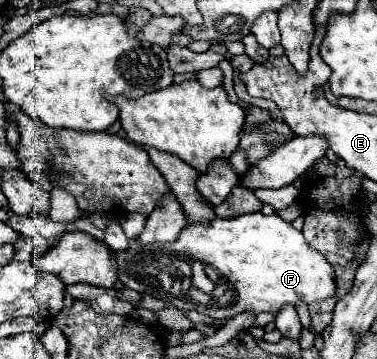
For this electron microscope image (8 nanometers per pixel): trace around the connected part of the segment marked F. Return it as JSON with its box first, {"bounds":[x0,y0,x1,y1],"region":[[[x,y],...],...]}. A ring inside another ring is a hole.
{"bounds":[116,212,336,320],"region":[[[256,212],[230,220],[214,218],[210,226],[186,226],[178,240],[168,244],[140,246],[136,240],[130,240],[130,248],[116,254],[116,264],[118,278],[126,288],[148,292],[154,298],[166,300],[180,310],[196,310],[214,320],[228,320],[242,312],[278,314],[284,304],[296,306],[300,300],[310,304],[314,300],[336,296],[336,278],[332,264],[320,252],[308,246],[300,230],[296,230],[290,222],[284,222],[278,214],[264,216],[262,212]],[[230,286],[236,292],[232,302]]]}

